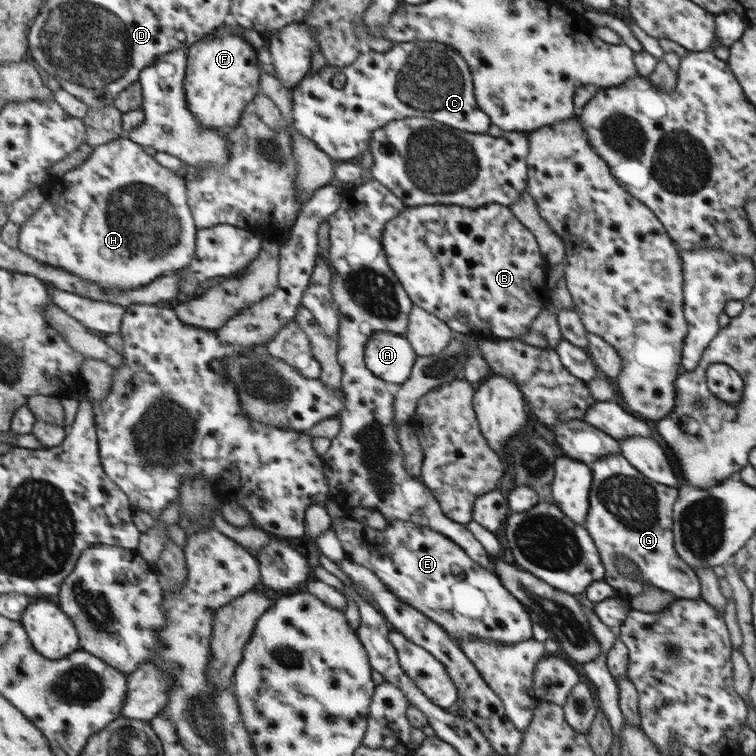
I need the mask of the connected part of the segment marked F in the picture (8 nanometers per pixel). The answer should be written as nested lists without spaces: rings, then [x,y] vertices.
[[[224,25],[224,30],[216,29],[202,41],[195,42],[188,48],[187,76],[184,90],[187,91],[188,110],[194,114],[200,126],[210,130],[236,127],[242,120],[248,104],[258,92],[260,68],[258,58],[250,42],[242,34],[239,25]]]

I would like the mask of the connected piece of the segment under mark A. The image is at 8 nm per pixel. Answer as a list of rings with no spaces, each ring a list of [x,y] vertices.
[[[380,331],[372,333],[364,359],[377,378],[402,385],[410,380],[418,356],[405,336]]]

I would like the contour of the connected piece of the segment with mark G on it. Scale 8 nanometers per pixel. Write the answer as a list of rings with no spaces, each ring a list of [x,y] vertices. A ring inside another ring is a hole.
[[[621,453],[608,454],[588,465],[592,470],[592,484],[585,529],[590,532],[606,565],[603,580],[615,590],[616,595],[628,599],[642,594],[646,584],[673,593],[678,599],[701,598],[702,583],[698,574],[674,548],[673,507],[679,490],[652,481]],[[618,556],[626,556],[638,566],[639,580],[632,580],[629,572],[618,570]]]

